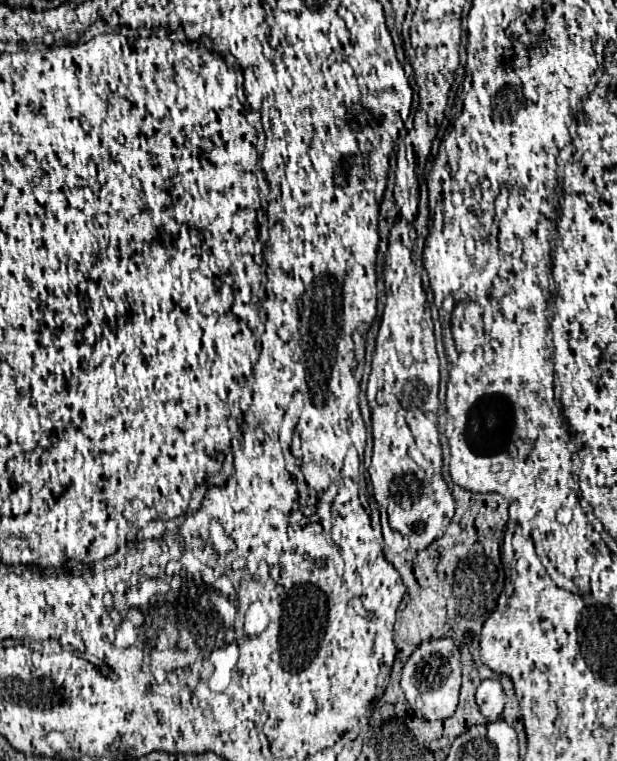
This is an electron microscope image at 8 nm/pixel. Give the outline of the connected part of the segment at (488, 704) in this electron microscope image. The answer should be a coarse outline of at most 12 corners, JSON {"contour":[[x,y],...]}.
{"contour":[[483,680],[475,700],[489,722],[499,720],[505,692],[499,680]]}

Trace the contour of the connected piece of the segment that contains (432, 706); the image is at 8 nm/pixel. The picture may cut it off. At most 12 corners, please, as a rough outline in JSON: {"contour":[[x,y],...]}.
{"contour":[[451,638],[423,642],[401,688],[425,720],[459,700],[461,654]]}

